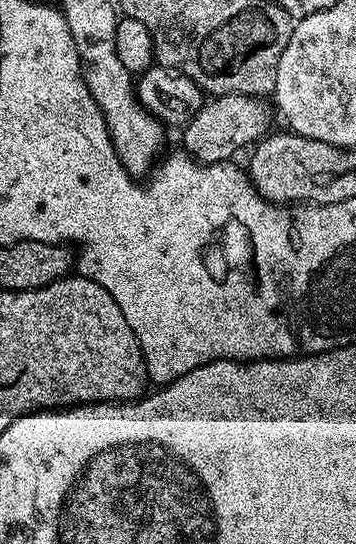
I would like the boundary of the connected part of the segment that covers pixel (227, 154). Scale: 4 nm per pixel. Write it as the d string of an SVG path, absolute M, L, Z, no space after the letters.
M228 94L207 99L200 111L181 129L183 144L181 147L186 155L193 156L200 164L220 164L229 161L237 154L238 148L249 149L251 145L271 131L270 112L272 116L272 108L269 103L268 105L266 103L265 99L244 94Z

